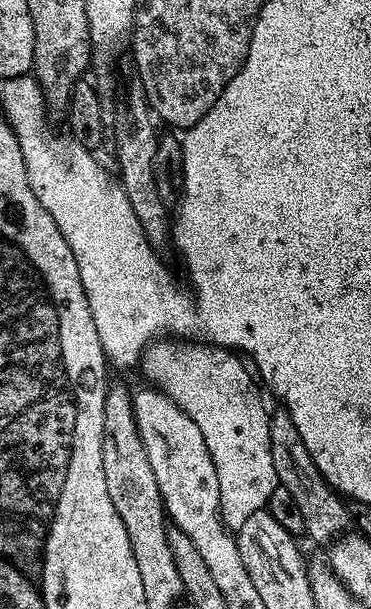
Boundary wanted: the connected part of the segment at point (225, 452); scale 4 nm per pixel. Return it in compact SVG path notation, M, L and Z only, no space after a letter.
M157 341L145 348L139 367L145 370L148 382L169 395L202 430L218 474L221 518L228 523L230 532L237 533L241 521L231 521L234 499L250 499L250 508L260 510L279 486L269 444L271 415L267 407L257 407L249 395L237 395L237 387L193 387L193 383L189 383L189 359L197 359L197 355L201 355L201 345L196 342Z

